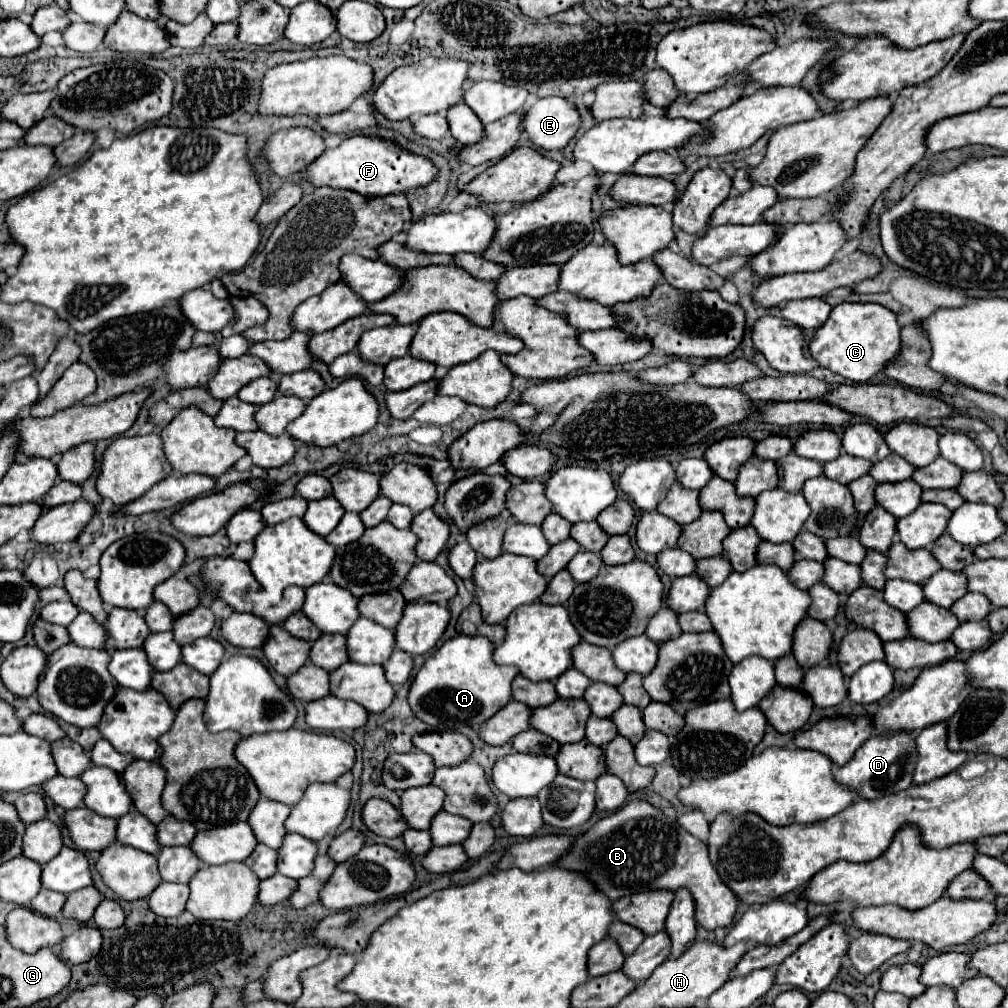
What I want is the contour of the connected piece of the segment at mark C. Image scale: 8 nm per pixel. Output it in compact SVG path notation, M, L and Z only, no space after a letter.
M842 302L834 306L828 320L814 330L808 348L820 368L852 382L868 382L874 374L882 372L884 364L900 354L900 326L896 314L880 304Z

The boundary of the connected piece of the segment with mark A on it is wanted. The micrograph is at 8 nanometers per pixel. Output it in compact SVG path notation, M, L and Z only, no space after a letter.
M458 634L444 642L418 670L408 702L414 714L434 728L446 728L460 734L466 734L474 744L472 760L486 768L488 776L492 764L502 756L512 752L512 746L490 746L480 740L478 730L484 720L492 718L500 708L512 700L512 680L518 674L516 666L498 666L492 660L494 646L486 636L466 636Z

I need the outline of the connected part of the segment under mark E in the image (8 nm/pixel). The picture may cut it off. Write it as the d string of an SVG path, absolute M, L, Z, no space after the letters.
M540 98L522 114L522 132L542 150L564 148L580 128L580 116L566 98Z

